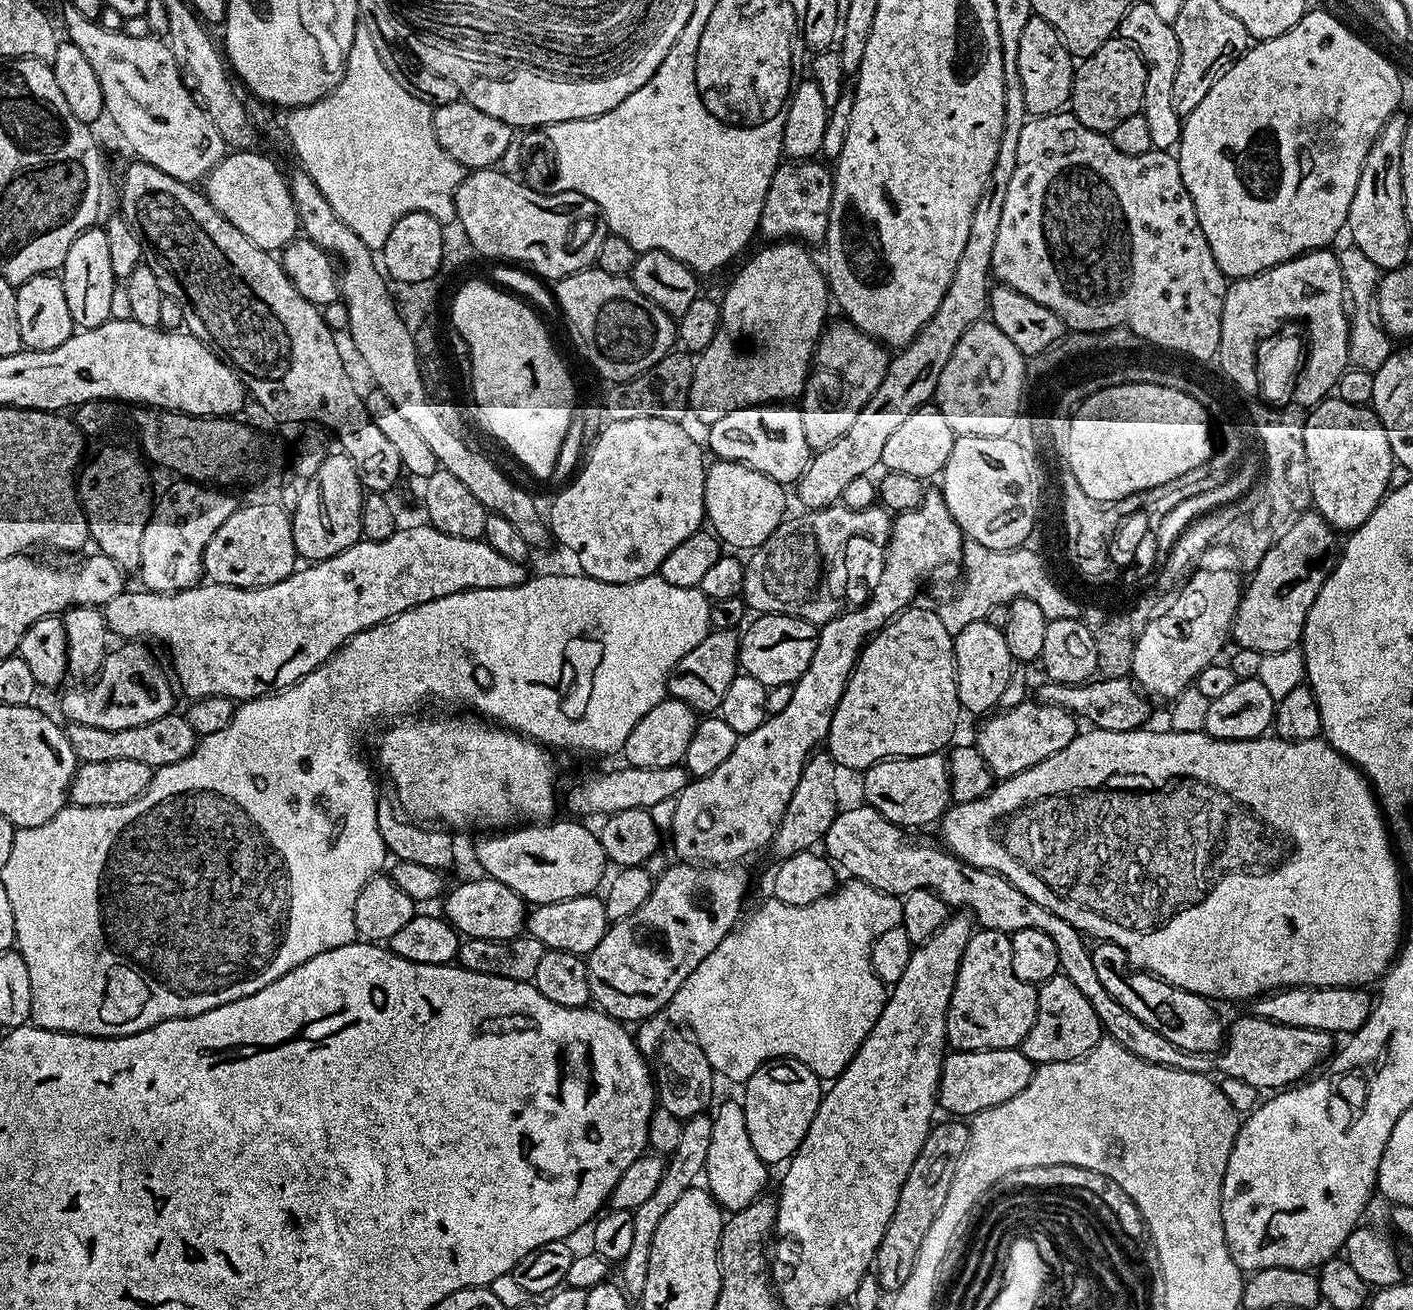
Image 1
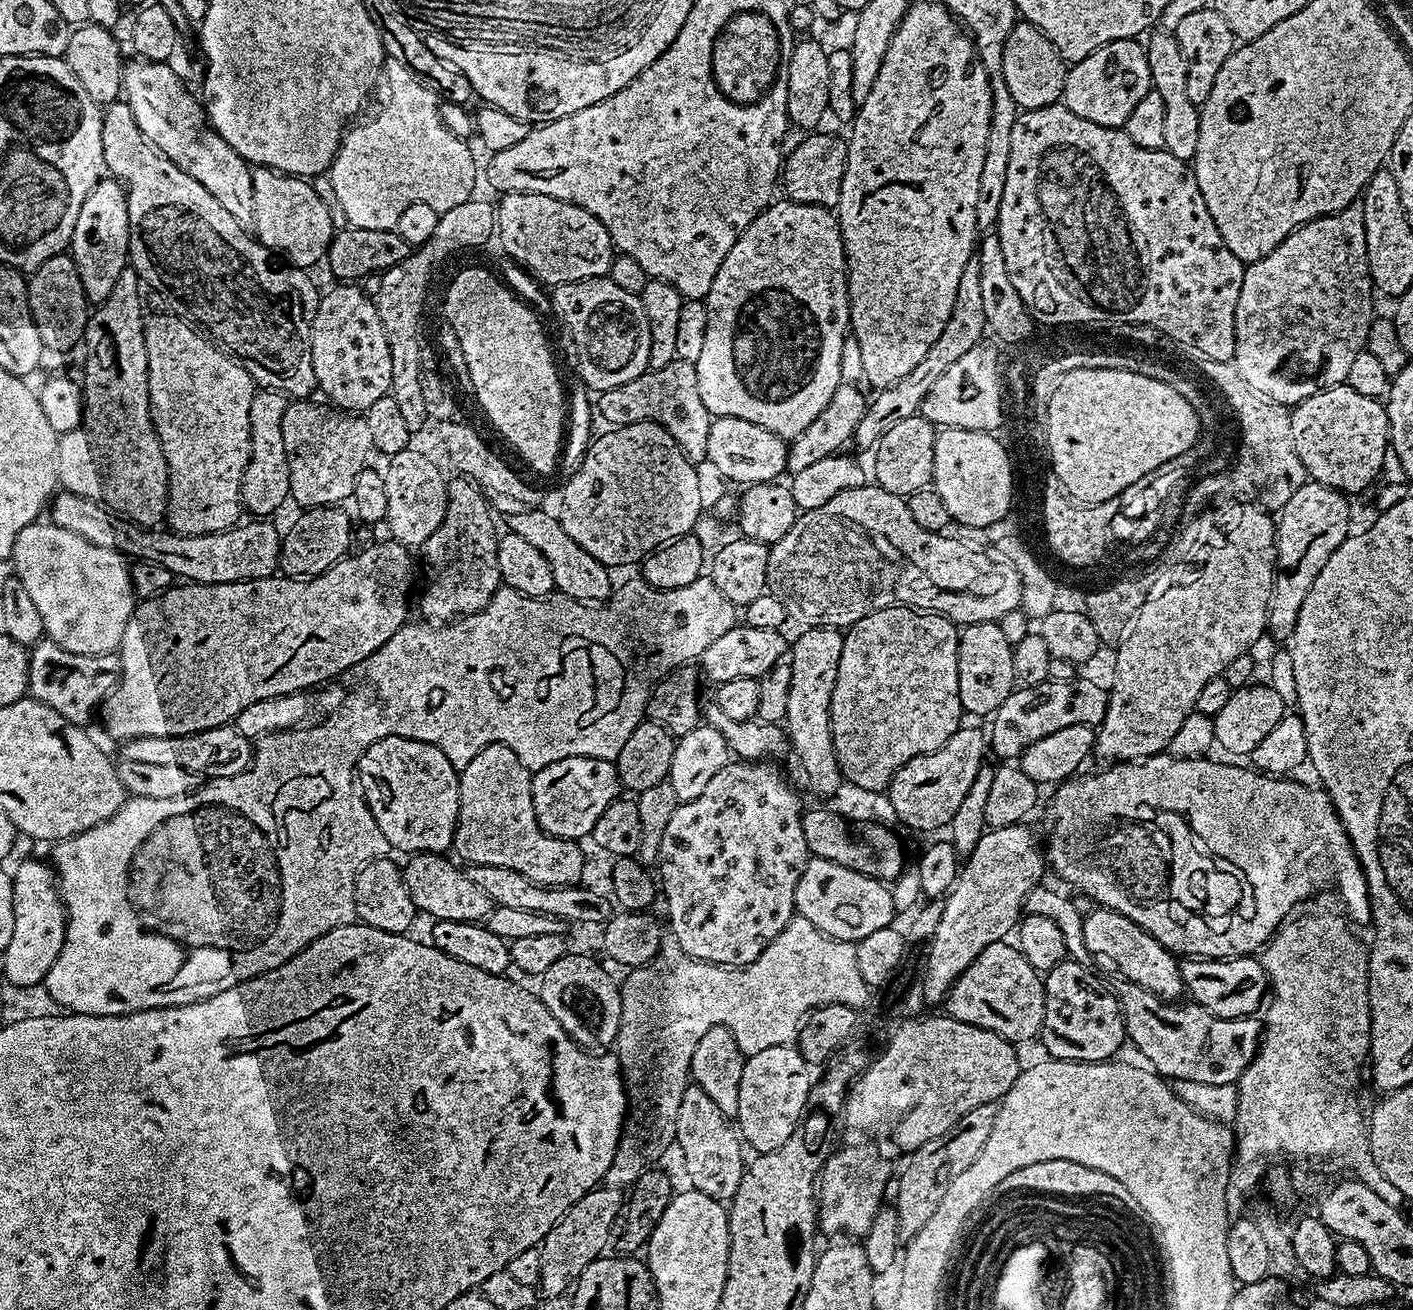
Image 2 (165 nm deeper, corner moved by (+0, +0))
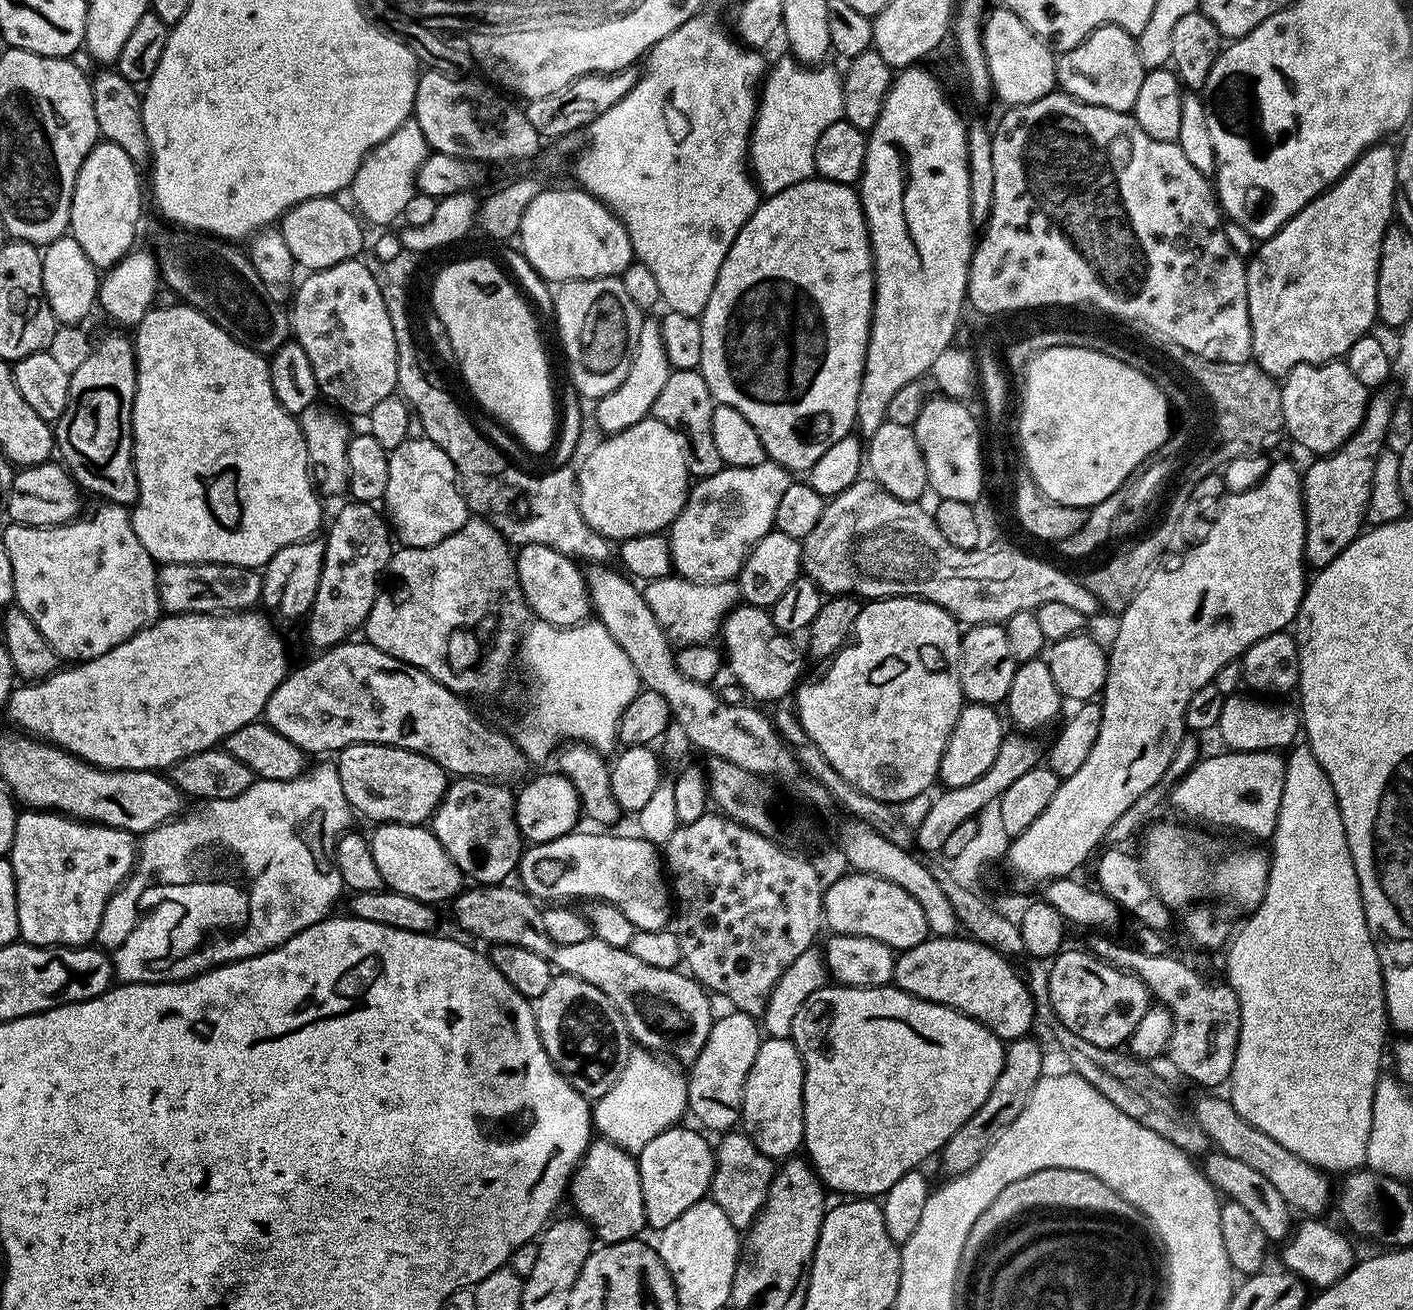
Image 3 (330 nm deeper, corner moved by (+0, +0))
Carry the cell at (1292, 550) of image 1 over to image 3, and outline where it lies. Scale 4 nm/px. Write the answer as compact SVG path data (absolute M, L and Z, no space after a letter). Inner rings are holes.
M1376 390L1369 395L1366 414L1354 434L1336 452L1313 459L1313 464L1303 469L1304 517L1306 542L1304 558L1313 569L1325 568L1350 542L1354 542L1366 524L1374 464L1386 448L1384 439L1392 428L1392 415L1396 400L1387 390Z

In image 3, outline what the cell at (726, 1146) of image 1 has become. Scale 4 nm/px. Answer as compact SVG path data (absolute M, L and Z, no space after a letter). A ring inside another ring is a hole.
M728 1010L725 1016L717 1015L713 1019L706 1046L702 1046L686 1076L688 1112L696 1115L709 1133L723 1134L741 1123L746 1078L750 1074L750 1066L754 1066L761 1039L762 1028L755 1016Z

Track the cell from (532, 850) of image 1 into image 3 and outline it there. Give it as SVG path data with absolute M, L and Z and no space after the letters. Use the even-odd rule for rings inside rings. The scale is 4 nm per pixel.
M456 778L448 785L440 805L432 813L430 827L433 834L442 842L446 854L454 858L469 881L480 886L500 886L508 875L517 871L522 851L522 837L516 825L516 802L513 789L500 782L477 780L475 778Z

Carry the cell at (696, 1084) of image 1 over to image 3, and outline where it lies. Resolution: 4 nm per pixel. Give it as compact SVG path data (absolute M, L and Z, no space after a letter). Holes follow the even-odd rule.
M729 1130L719 1137L720 1145L715 1145L716 1173L712 1176L710 1198L722 1206L722 1214L730 1218L737 1230L746 1230L760 1213L760 1205L768 1194L774 1175L773 1157L762 1154L758 1146L747 1134L740 1130Z

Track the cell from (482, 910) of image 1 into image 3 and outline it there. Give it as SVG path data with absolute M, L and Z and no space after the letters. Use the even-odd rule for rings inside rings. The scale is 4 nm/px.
M377 823L370 832L370 843L374 854L374 863L378 866L378 874L382 874L385 885L398 894L406 894L410 898L418 898L424 904L440 906L440 903L451 902L460 895L466 884L466 877L459 866L446 854L442 842L433 834L431 827L424 824L385 824Z

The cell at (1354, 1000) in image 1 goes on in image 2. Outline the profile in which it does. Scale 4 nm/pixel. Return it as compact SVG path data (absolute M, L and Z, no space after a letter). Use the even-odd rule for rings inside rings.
M1255 955L1234 956L1227 960L1184 958L1179 966L1187 995L1218 1018L1242 1018L1259 1013L1270 992L1268 973Z

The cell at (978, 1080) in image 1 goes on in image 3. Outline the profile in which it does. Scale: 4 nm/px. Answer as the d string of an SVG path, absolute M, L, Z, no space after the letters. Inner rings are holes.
M825 986L819 988L802 1006L798 1006L798 1014L794 1014L792 1035L790 1037L796 1049L804 1057L804 1143L803 1151L811 1164L816 1177L829 1193L841 1192L844 1198L880 1198L885 1192L902 1178L902 1174L915 1172L921 1167L923 1160L937 1155L940 1149L954 1138L958 1126L986 1102L990 1090L994 1090L994 1082L998 1082L998 1074L1004 1069L1005 1041L1000 1040L989 1028L978 1021L971 1020L961 1012L923 1000L904 992L895 986L883 988L849 988L847 986Z

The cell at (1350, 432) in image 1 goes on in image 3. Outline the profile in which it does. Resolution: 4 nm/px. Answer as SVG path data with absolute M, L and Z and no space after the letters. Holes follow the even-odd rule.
M1344 362L1299 364L1280 384L1284 427L1287 435L1317 457L1329 456L1358 430L1366 414L1370 390L1362 386Z

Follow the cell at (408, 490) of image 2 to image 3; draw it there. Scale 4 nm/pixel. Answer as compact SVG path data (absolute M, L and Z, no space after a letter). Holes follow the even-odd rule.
M410 436L389 453L387 466L389 475L386 484L386 494L383 503L391 529L397 541L409 548L425 548L436 545L444 537L456 533L470 518L468 504L459 488L453 462L447 457L441 447L423 436Z

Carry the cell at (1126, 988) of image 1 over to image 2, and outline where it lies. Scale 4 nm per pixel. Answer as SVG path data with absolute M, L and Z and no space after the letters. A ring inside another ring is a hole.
M1103 906L1093 909L1092 913L1084 916L1084 947L1089 953L1112 960L1123 979L1150 990L1162 1000L1172 1002L1185 995L1186 989L1180 976L1177 957L1166 946L1162 946L1162 942L1158 942L1149 932L1142 930L1142 926L1120 912Z

